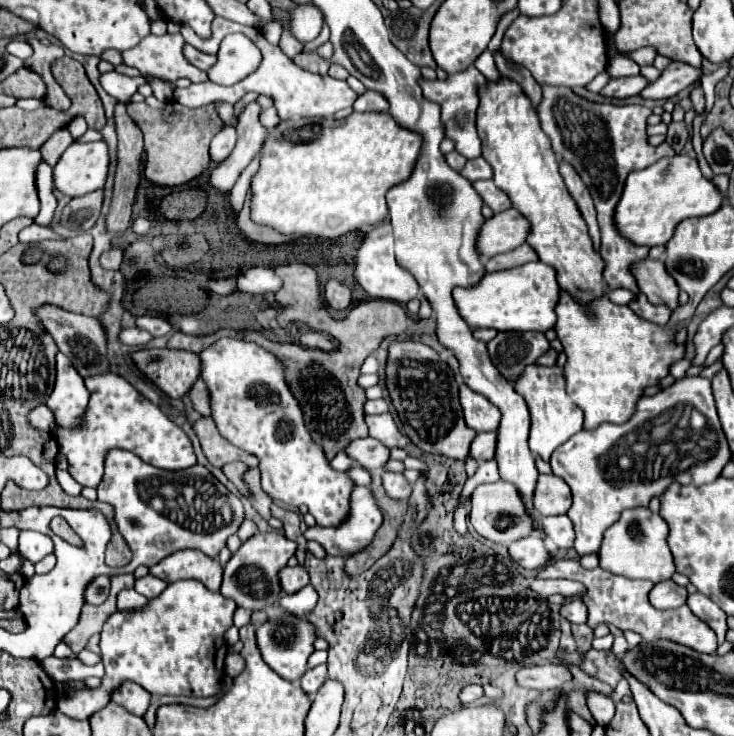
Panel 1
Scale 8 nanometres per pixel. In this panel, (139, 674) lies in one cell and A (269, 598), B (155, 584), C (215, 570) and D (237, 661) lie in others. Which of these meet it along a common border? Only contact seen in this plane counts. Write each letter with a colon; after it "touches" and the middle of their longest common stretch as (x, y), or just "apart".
A: touches (229, 598)
B: touches (159, 594)
C: touches (197, 581)
D: touches (224, 664)

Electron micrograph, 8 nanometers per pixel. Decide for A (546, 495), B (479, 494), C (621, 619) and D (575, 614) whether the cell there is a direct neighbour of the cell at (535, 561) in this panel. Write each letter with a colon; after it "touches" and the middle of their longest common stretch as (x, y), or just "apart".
A: apart
B: touches (522, 538)
C: touches (546, 565)
D: apart

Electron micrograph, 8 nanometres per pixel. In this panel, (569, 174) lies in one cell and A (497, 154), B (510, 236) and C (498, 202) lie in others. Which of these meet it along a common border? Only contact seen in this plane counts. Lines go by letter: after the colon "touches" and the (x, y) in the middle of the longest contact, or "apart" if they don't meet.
A: touches (577, 205)
B: apart
C: apart

